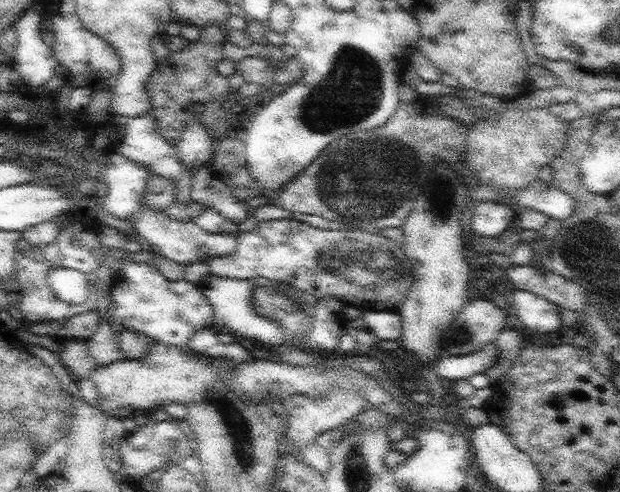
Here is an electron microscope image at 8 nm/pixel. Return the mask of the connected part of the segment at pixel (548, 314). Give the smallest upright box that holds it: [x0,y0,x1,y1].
[508,290,566,333]

